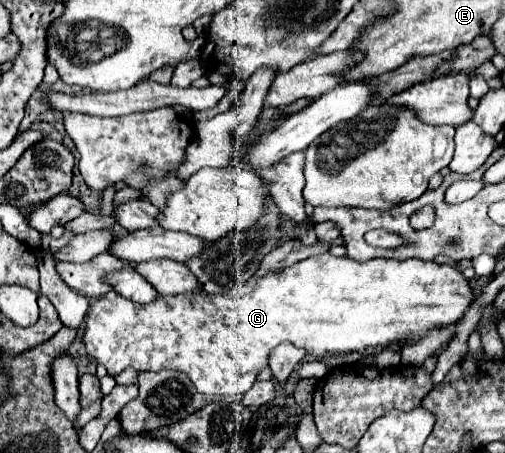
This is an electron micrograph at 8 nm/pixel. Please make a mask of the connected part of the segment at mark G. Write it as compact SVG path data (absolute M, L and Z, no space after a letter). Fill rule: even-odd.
M331 253L303 259L291 267L261 277L253 275L243 285L235 285L229 295L207 295L191 291L180 295L159 296L155 305L135 305L117 293L105 293L87 311L83 343L87 355L97 359L109 375L117 375L127 367L135 371L175 369L187 373L203 395L243 395L255 383L259 371L267 367L271 349L279 343L293 343L307 349L313 357L373 351L393 341L405 343L409 337L421 337L429 329L453 327L473 303L469 281L453 265L437 265L421 259L371 259L365 263L349 257L333 257Z

